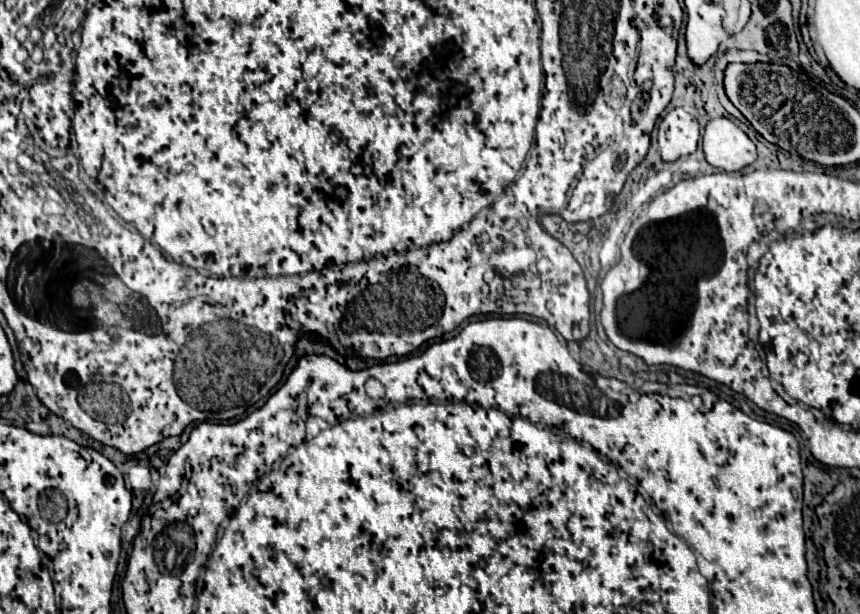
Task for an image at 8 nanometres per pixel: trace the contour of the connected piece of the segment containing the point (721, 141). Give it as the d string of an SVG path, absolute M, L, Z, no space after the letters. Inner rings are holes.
M728 118L708 120L702 136L708 164L724 172L736 172L756 160L754 142Z

